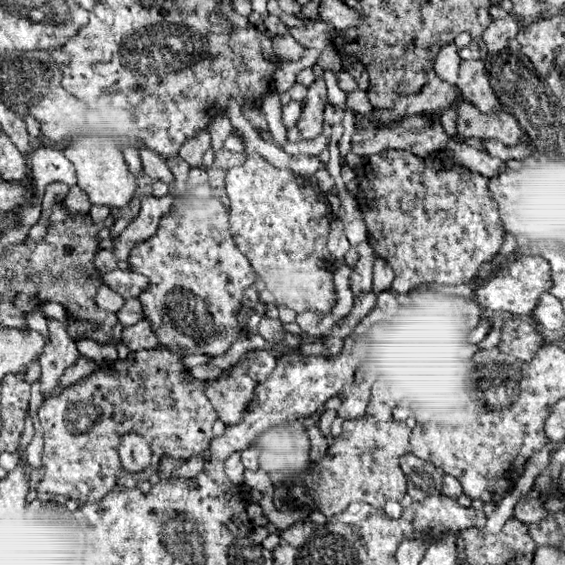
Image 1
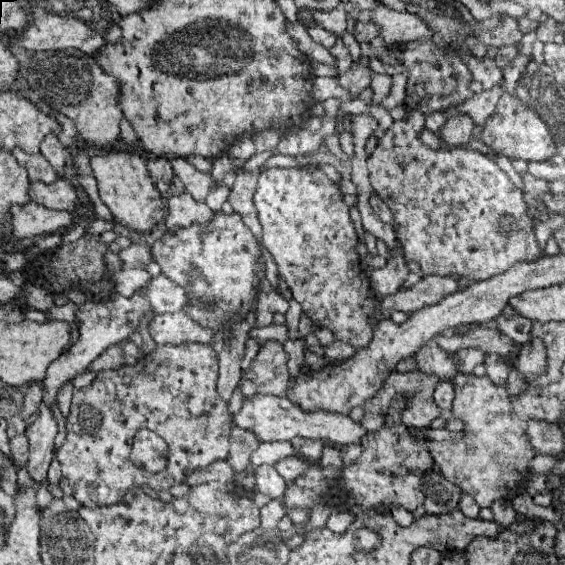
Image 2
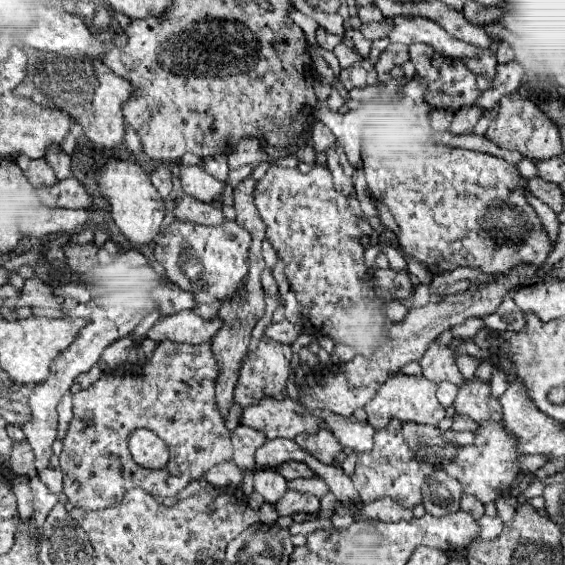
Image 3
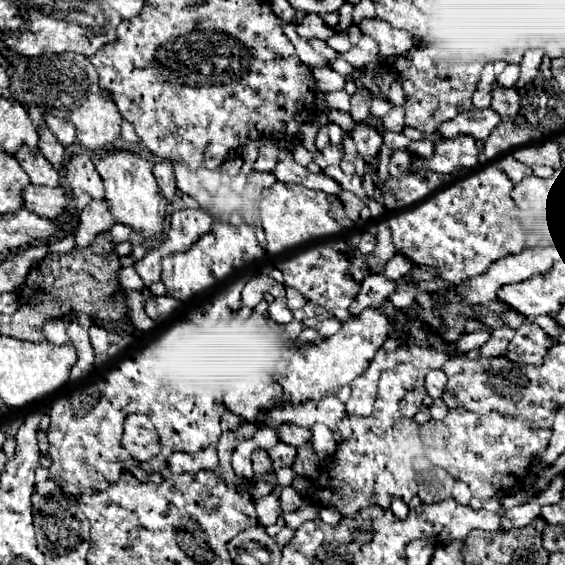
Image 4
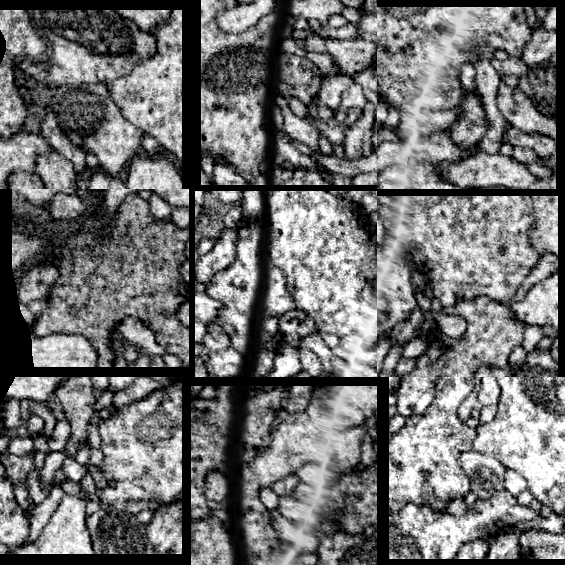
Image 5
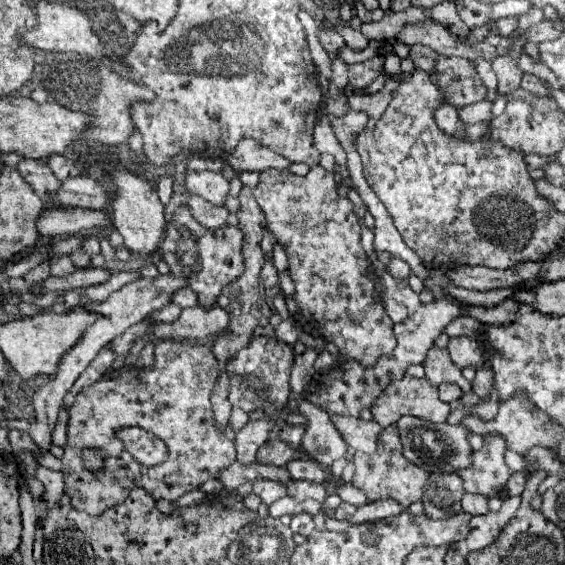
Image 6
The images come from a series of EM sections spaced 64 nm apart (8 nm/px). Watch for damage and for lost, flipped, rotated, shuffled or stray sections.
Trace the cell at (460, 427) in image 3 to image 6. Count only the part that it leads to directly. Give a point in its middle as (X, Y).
(520, 422)

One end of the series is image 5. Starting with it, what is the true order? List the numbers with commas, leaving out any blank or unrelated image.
5, 1, 4, 2, 3, 6

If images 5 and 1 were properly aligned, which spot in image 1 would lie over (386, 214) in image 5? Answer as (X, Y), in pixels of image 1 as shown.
(350, 184)

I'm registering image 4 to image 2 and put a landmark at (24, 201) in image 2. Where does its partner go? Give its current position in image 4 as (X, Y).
(27, 208)

